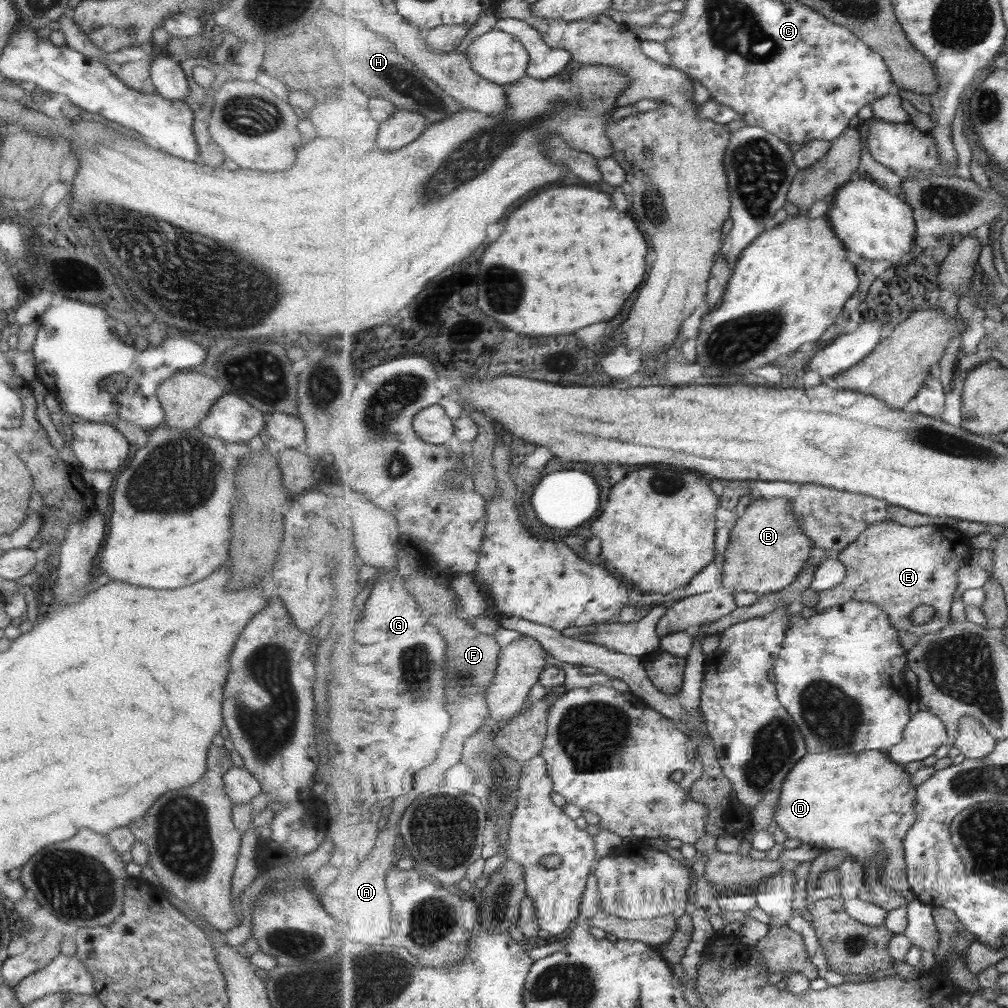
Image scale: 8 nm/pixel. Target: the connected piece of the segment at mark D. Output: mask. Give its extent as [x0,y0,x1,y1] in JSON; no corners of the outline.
[772,750,918,903]

